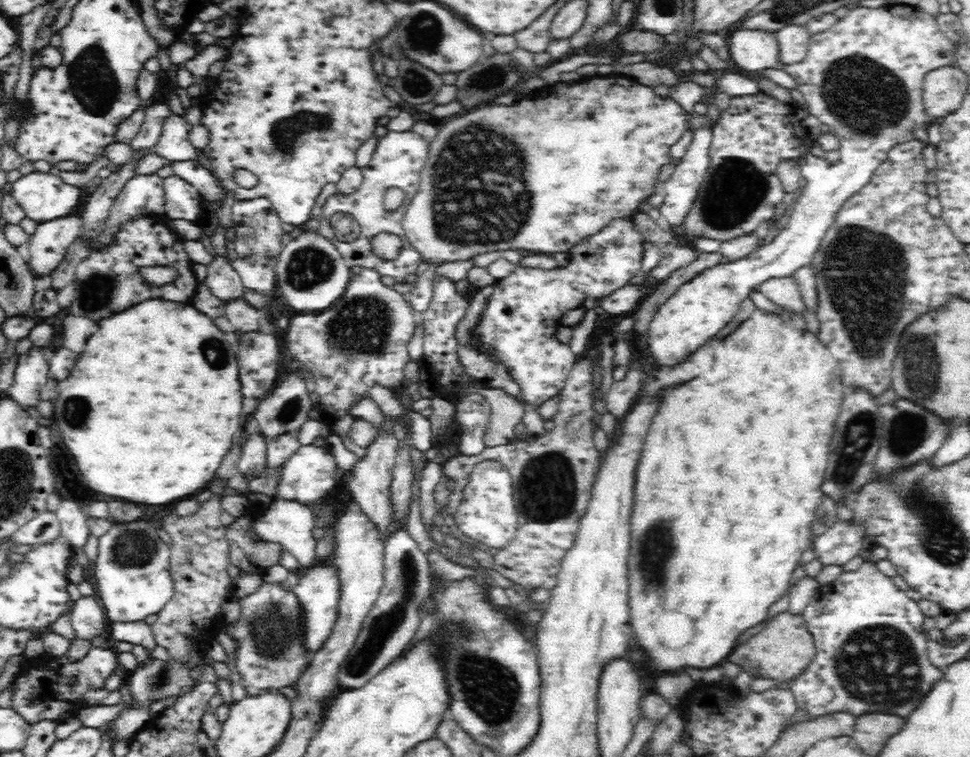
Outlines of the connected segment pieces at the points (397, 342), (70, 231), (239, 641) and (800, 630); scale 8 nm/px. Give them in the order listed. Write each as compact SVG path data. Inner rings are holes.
M369 268L353 276L346 292L332 304L330 310L300 312L298 316L292 316L288 332L284 332L284 352L298 362L298 373L306 379L310 391L318 394L319 404L326 412L322 414L326 424L350 415L352 408L369 395L372 388L391 389L401 384L406 363L412 361L408 354L408 342L416 334L419 319L419 313L412 309L403 294L382 284L380 272Z
M73 215L65 218L56 218L49 222L40 223L36 228L36 231L31 234L30 238L30 258L29 268L36 278L46 278L46 276L51 276L53 274L54 268L56 268L58 263L62 263L62 260L66 257L68 248L83 234L84 224L79 215Z
M263 581L254 592L239 598L238 604L241 608L241 618L228 623L226 634L230 634L236 644L234 648L236 672L248 696L259 696L260 693L298 684L300 676L303 676L312 662L312 656L315 655L315 652L307 647L306 625L304 625L306 616L304 616L304 607L300 604L299 596L294 590L284 588L282 582Z
M790 611L780 612L766 623L761 632L737 646L734 656L728 656L729 662L742 664L743 670L752 672L754 678L764 677L779 681L789 681L798 676L812 662L816 652L814 637L808 631L804 617Z

